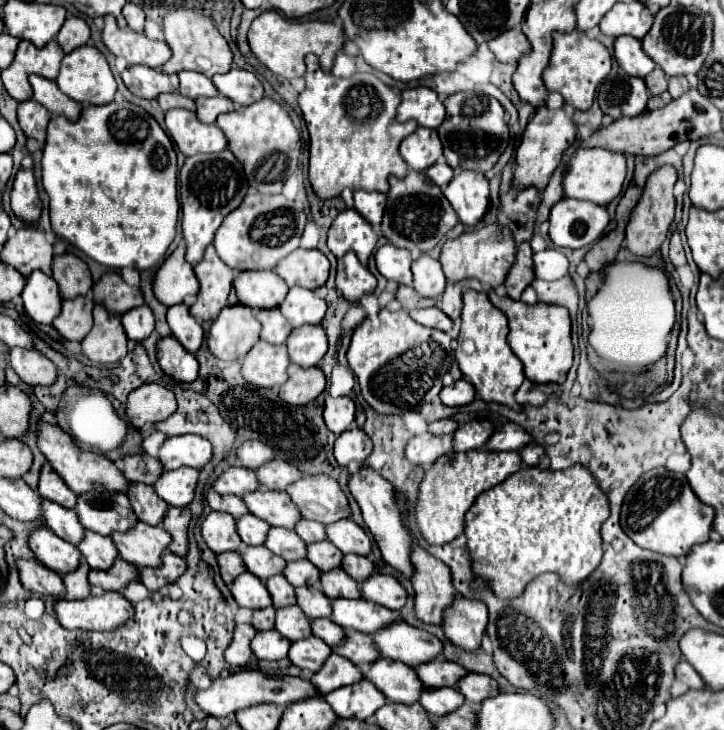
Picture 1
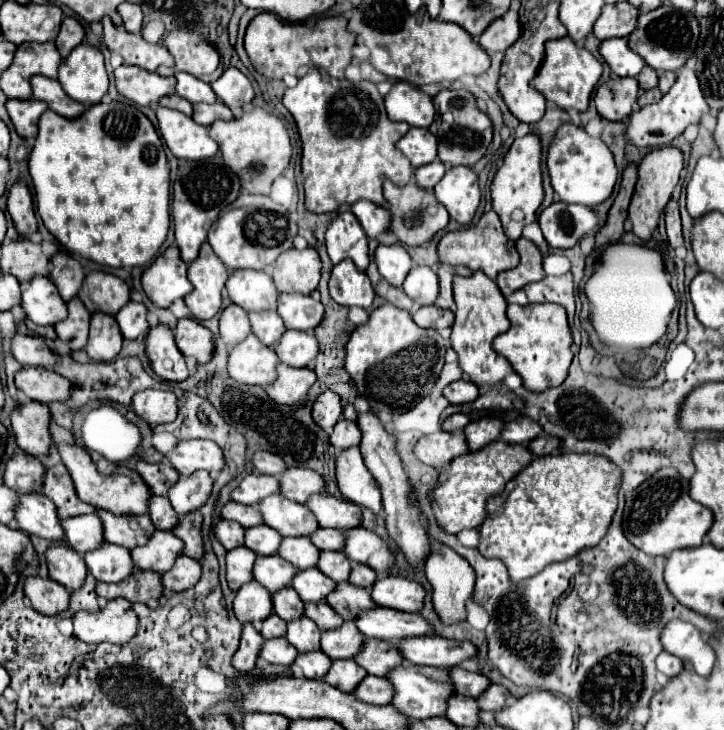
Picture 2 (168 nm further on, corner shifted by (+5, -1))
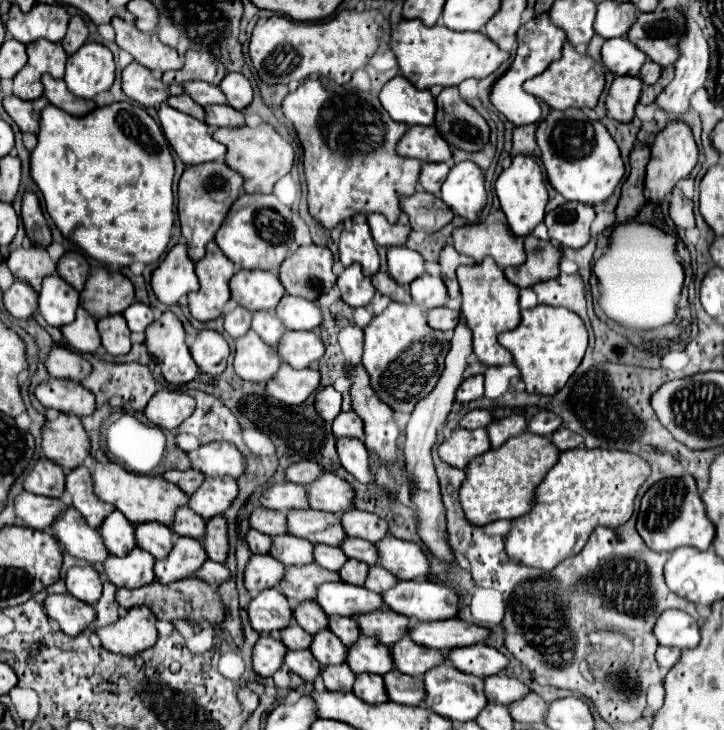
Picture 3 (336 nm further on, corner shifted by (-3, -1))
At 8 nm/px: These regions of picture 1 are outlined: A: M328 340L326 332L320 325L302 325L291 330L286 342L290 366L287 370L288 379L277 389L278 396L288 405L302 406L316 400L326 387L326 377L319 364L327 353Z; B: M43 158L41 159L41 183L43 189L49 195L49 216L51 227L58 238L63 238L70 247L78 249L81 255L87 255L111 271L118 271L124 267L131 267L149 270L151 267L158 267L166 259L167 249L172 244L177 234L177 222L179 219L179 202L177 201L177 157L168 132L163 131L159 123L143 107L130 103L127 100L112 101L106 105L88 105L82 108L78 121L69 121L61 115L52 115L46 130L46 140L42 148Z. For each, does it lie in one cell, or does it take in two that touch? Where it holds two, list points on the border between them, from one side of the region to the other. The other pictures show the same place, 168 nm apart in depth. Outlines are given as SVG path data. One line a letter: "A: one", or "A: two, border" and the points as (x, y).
A: two, border (290, 364), (298, 364), (303, 367), (318, 365)
B: one

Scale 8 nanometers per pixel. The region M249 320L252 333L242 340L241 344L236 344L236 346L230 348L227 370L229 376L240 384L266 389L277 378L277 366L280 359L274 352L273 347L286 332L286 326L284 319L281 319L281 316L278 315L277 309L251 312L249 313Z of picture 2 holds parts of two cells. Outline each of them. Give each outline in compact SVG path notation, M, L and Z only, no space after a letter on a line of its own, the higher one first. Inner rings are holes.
M277 309L251 312L249 320L253 335L265 346L274 347L274 344L286 332L284 319L278 315Z
M253 333L230 348L227 370L236 382L266 389L277 378L280 359L273 347L260 343Z

